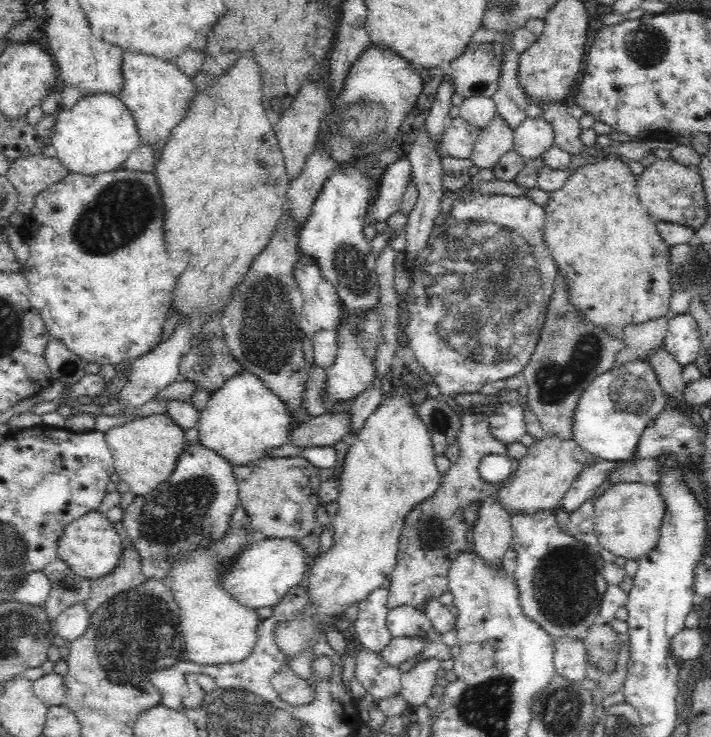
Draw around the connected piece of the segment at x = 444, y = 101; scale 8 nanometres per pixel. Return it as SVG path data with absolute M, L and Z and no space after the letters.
M443 74L440 84L437 86L435 97L433 98L431 108L425 126L428 133L432 135L432 139L440 141L444 127L449 119L448 112L452 108L452 96L454 96L454 81L452 75Z

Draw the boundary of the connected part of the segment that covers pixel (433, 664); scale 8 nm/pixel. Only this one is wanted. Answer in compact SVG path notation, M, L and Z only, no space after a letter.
M436 658L426 659L403 674L401 696L412 710L424 705L432 696L431 691L444 667L445 664Z

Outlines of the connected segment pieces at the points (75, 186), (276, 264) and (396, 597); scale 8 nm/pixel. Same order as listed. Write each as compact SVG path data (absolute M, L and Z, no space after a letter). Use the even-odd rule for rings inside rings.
M120 168L116 171L105 172L93 177L67 172L60 180L52 183L35 198L32 215L18 220L21 238L28 244L28 260L23 266L22 273L27 280L28 288L31 290L29 296L30 304L32 308L37 310L42 321L45 322L46 335L50 337L49 340L59 340L62 346L78 355L84 362L98 364L98 366L106 366L106 364L118 365L144 356L152 350L154 344L161 337L161 331L166 321L164 320L164 314L168 314L166 310L168 310L170 296L172 296L172 290L176 286L176 280L178 280L178 276L184 272L184 268L188 265L188 256L172 260L172 258L168 258L164 254L162 230L160 230L160 224L162 224L160 212L162 212L161 190L158 189L155 175L153 173L138 172L134 169ZM136 216L142 216L142 220L150 218L142 238L138 238L138 240L136 240L136 222L138 222Z
M284 214L279 221L279 228L274 237L270 239L270 244L264 248L263 252L255 258L248 269L246 277L235 286L231 293L227 308L222 314L221 324L224 331L224 341L231 350L234 358L243 366L244 371L253 373L260 377L266 387L280 397L286 404L290 412L292 422L304 424L312 416L304 409L304 392L306 392L306 382L308 382L308 370L310 365L304 360L302 352L302 332L298 329L300 311L303 305L303 296L293 277L293 270L296 262L300 258L298 249L299 226L291 214Z
M496 404L461 411L461 427L456 438L461 451L459 459L441 476L436 492L412 507L405 516L397 546L397 563L389 576L389 611L406 605L423 610L426 599L448 592L448 574L455 557L464 552L473 552L473 542L466 537L464 507L474 500L489 498L494 491L512 480L508 477L504 482L491 483L485 481L479 472L482 458L496 455L508 457L506 445L494 440L487 429L487 414Z

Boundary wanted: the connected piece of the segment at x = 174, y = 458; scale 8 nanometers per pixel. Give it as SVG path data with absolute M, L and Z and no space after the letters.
M167 414L143 417L105 432L115 472L120 482L128 485L130 493L135 497L143 497L170 478L178 465L179 452L185 447L184 433L185 430Z

